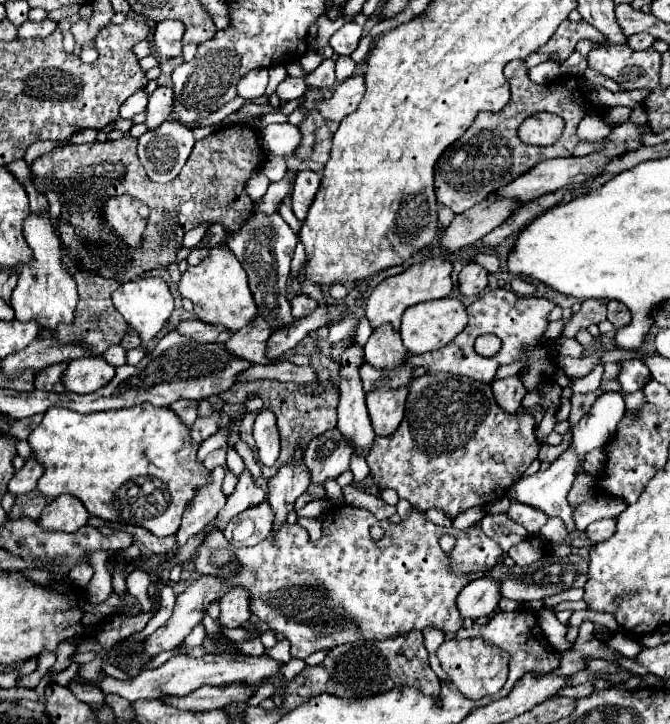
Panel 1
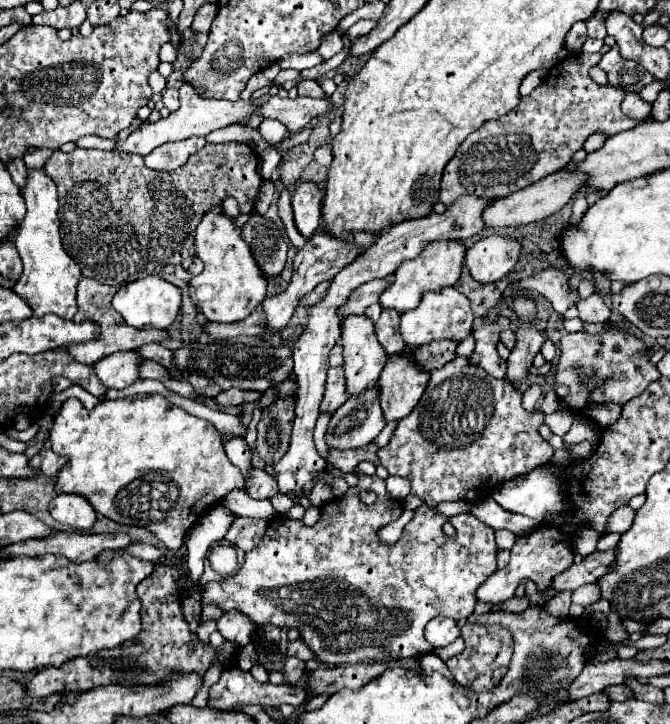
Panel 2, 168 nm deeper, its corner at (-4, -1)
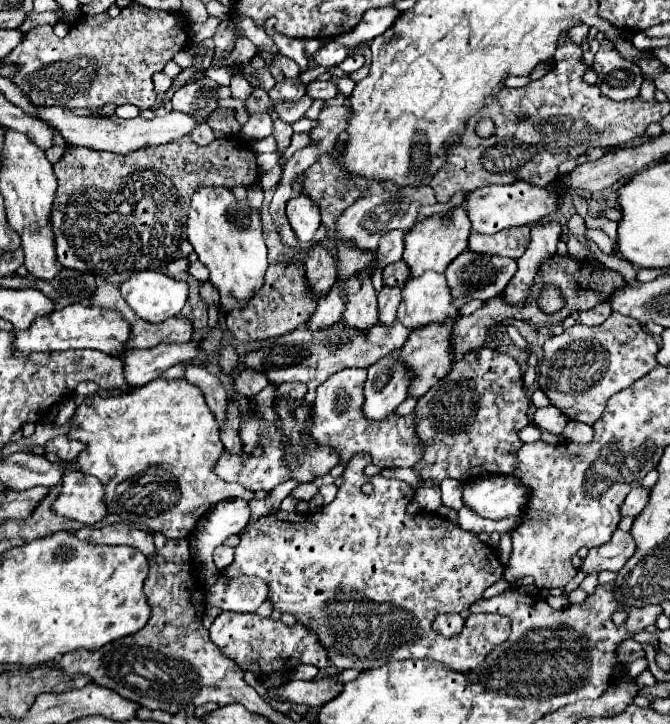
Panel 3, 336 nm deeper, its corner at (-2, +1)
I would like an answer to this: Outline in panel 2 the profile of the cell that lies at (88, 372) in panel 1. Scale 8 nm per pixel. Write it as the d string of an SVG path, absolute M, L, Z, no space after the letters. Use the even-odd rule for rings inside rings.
M136 351L126 353L114 353L104 359L100 359L94 369L98 379L108 389L124 389L130 387L140 377L140 363L144 359Z

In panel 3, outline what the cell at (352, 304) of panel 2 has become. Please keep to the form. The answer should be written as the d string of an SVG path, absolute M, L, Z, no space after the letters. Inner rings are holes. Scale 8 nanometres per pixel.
M404 261L390 263L382 271L382 281L388 287L402 287L406 279L408 279L408 265L404 265Z

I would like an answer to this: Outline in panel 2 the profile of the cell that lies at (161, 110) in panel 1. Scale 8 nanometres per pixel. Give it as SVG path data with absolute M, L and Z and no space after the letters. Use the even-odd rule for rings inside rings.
M166 89L166 91L162 93L162 101L164 101L164 105L166 105L170 111L176 111L176 109L178 109L178 103L180 103L180 99L178 99L178 89Z

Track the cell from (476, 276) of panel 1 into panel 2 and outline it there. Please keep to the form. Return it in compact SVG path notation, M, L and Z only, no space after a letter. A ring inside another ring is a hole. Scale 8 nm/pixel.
M490 235L466 251L466 267L480 283L494 283L508 275L518 263L522 245L508 235Z

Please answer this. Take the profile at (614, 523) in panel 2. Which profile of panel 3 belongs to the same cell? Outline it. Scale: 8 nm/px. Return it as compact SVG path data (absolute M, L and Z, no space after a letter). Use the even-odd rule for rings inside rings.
M642 487L632 489L632 493L628 493L628 497L624 499L624 505L620 507L620 515L622 517L638 517L642 513L646 501L648 501L648 489L642 489Z

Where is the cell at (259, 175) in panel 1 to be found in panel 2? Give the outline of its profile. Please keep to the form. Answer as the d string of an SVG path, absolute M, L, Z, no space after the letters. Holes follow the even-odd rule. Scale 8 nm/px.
M274 147L264 149L262 155L260 155L260 175L262 175L264 179L270 179L272 169L276 169L276 167L280 165L280 161L282 161L282 155L280 155Z

